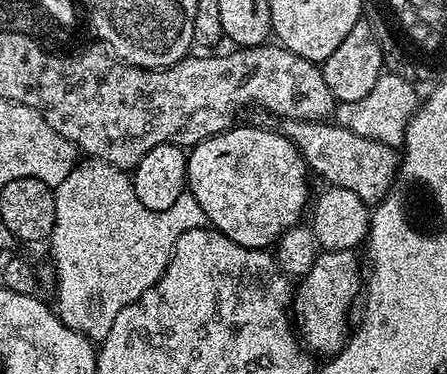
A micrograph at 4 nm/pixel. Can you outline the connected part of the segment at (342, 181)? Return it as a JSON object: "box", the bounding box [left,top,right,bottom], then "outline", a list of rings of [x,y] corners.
{"box":[280,119,400,205],"outline":[[[284,119],[281,120],[280,130],[285,139],[296,145],[307,168],[313,174],[315,171],[323,179],[323,184],[348,189],[367,205],[377,205],[387,198],[391,194],[390,186],[394,178],[399,178],[400,155],[395,148],[360,137],[360,133],[352,133],[352,129],[344,129],[336,122]]]}

